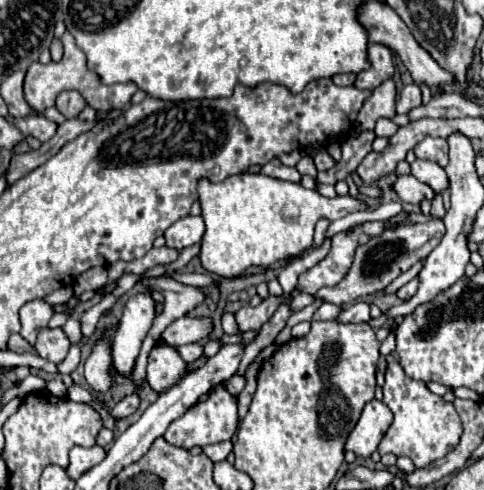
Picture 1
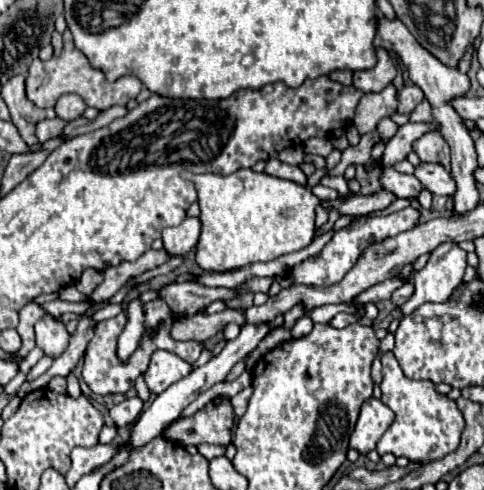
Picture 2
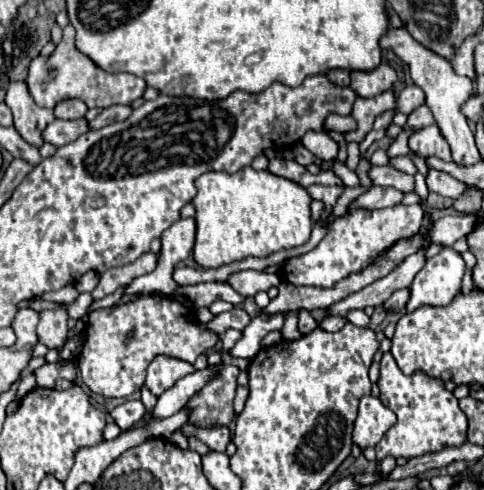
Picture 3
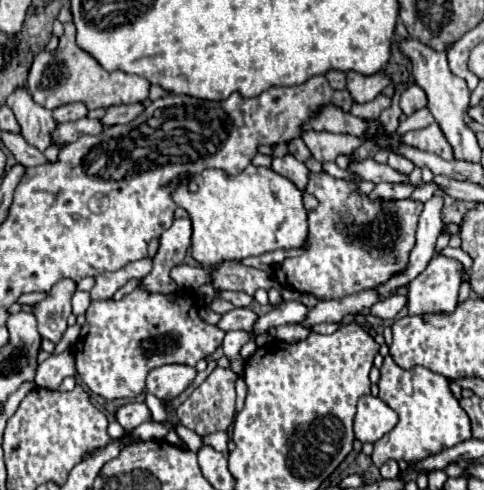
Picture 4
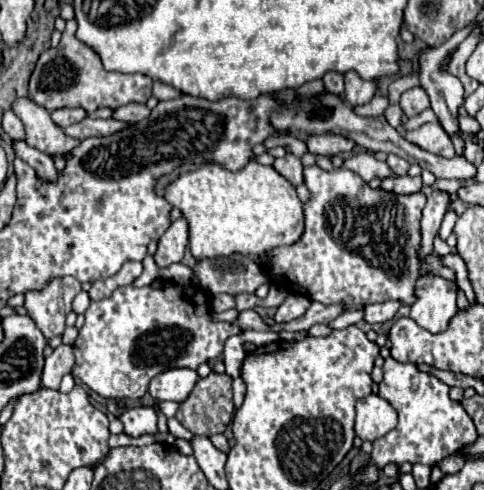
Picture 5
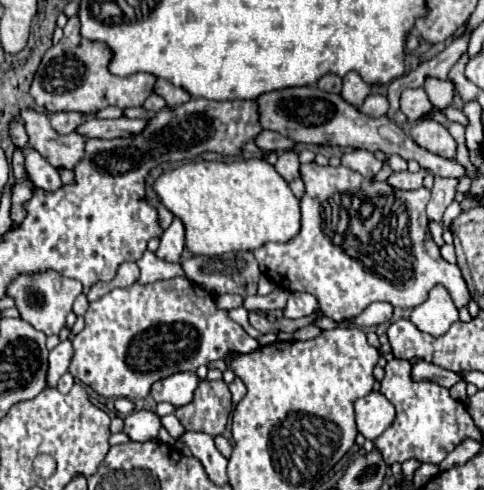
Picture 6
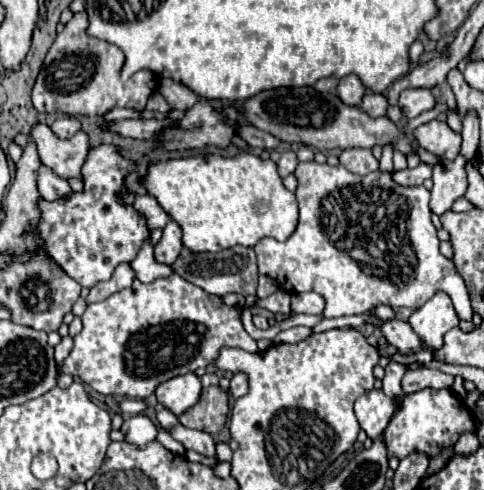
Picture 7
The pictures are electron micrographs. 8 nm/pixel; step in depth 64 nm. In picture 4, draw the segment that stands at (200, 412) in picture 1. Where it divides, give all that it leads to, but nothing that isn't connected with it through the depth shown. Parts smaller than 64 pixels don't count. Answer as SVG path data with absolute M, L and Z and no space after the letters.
M214 432L214 434L208 434L204 436L204 442L210 444L212 448L216 448L218 452L228 452L228 434L226 432Z

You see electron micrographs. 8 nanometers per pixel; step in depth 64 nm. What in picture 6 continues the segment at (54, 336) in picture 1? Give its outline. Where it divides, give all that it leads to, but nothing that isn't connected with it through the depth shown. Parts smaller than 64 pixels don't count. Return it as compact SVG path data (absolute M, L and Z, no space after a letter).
M54 270L46 272L32 272L32 274L18 274L6 288L4 296L14 298L20 318L32 324L36 330L44 332L46 336L58 334L66 324L66 314L72 312L72 302L76 296L82 294L82 284L78 280L66 278Z

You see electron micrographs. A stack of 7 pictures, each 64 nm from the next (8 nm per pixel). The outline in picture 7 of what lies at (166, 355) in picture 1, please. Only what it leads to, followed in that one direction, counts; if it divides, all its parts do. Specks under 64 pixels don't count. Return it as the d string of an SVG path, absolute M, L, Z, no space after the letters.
M190 372L184 376L176 376L156 388L156 398L162 406L166 406L172 414L182 416L194 404L198 404L202 392L200 378Z

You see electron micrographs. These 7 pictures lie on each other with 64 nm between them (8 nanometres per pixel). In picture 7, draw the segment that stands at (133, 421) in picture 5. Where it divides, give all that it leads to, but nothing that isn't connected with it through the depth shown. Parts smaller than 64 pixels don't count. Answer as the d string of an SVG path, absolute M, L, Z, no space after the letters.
M144 414L126 418L120 430L124 434L124 440L128 444L138 446L138 448L146 448L150 442L156 440L156 434L158 434L152 420L148 416L144 416Z

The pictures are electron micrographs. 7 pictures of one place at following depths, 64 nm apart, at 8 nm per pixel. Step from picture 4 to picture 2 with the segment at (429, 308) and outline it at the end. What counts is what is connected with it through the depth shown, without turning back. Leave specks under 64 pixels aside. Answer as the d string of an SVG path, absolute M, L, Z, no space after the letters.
M440 244L432 250L428 264L412 278L414 294L400 308L402 314L412 314L424 302L446 302L462 284L466 270L466 252L458 244Z

